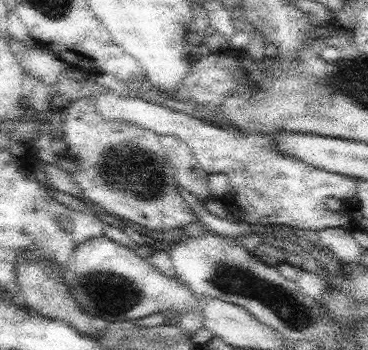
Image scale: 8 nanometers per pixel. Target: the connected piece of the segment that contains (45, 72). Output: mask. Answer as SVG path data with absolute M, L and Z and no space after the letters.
M51 48L27 50L27 66L23 66L25 76L43 80L49 88L55 88L57 78L67 70L67 62L61 60Z

